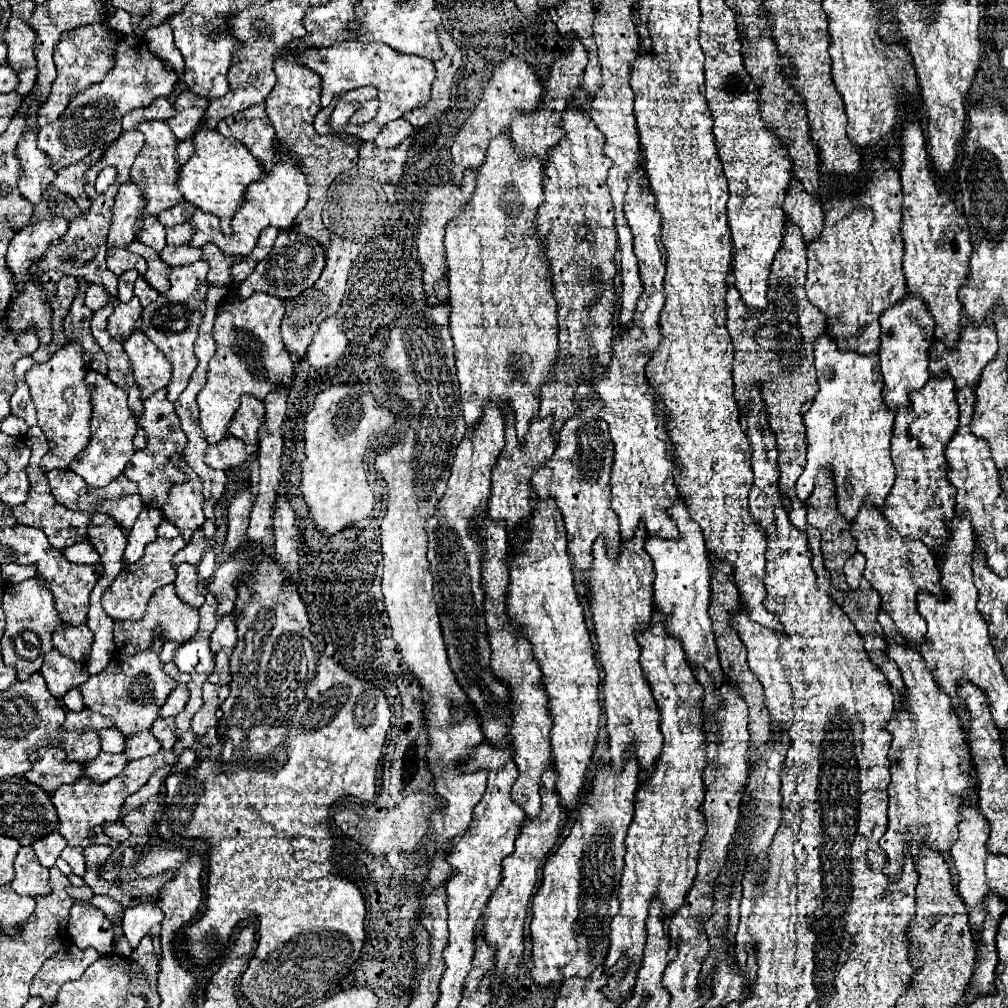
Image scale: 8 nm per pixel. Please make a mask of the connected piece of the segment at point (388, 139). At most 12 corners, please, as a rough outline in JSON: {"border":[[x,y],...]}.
{"border":[[393,120],[381,128],[375,144],[395,148],[413,134],[407,120]]}

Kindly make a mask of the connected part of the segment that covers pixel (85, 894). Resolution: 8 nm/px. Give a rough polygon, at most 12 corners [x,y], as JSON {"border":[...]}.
{"border":[[85,884],[69,886],[67,892],[73,902],[89,904],[95,896]]}

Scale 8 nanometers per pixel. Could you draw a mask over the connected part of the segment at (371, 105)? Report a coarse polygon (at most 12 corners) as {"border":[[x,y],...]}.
{"border":[[379,100],[367,102],[353,116],[353,124],[365,124],[379,112]]}

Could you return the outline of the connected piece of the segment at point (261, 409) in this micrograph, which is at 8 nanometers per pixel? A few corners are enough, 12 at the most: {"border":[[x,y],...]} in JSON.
{"border":[[241,396],[229,434],[257,446],[265,404]]}

